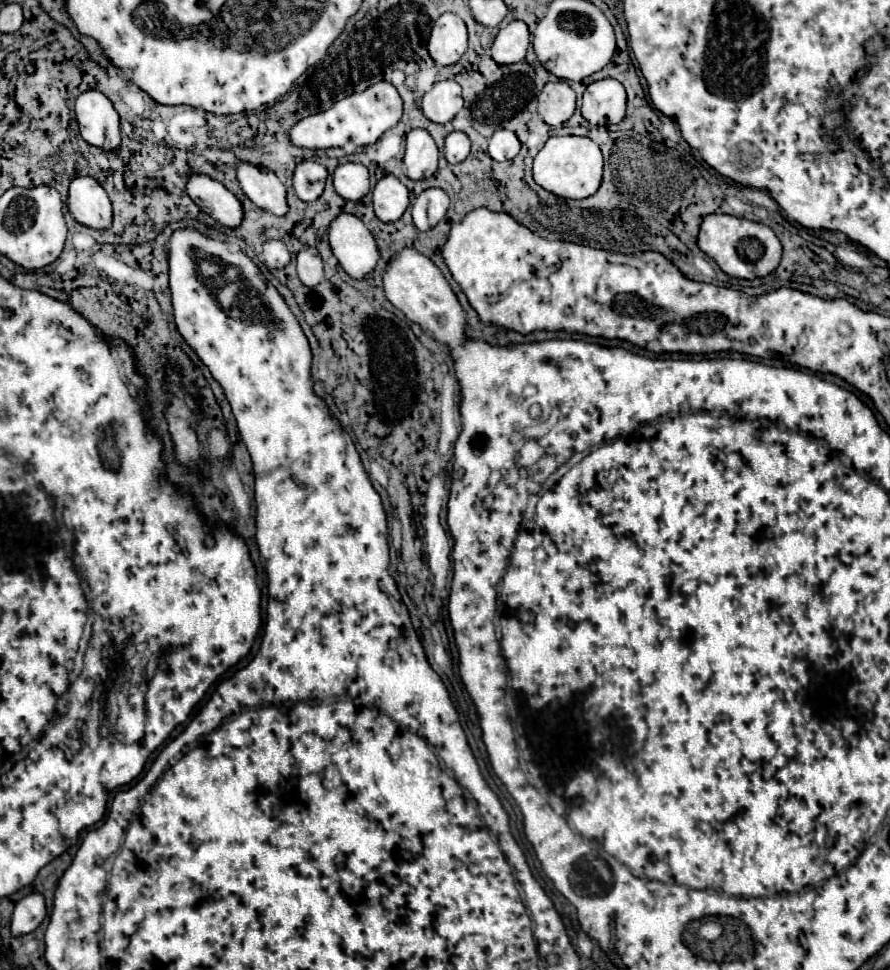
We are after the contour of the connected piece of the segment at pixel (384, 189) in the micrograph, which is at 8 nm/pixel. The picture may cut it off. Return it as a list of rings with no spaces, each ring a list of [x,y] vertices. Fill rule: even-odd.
[[[385,175],[373,189],[373,207],[375,215],[385,221],[397,221],[405,213],[409,205],[409,191],[407,187],[393,175]]]

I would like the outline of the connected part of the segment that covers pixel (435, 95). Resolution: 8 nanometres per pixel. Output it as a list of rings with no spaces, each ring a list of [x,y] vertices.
[[[453,79],[439,81],[423,97],[423,113],[435,123],[449,123],[463,109],[461,87]]]

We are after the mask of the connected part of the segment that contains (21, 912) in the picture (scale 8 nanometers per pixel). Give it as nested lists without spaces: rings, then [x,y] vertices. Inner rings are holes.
[[[31,893],[23,897],[13,911],[13,919],[11,919],[13,937],[21,937],[35,931],[45,919],[45,915],[47,915],[47,907],[45,907],[45,897],[41,893]]]

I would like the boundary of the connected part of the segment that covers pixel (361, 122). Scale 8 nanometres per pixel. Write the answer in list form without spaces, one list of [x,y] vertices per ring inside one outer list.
[[[379,81],[365,91],[351,93],[337,101],[333,107],[327,111],[319,111],[315,115],[309,115],[301,119],[293,129],[291,129],[291,141],[299,147],[307,149],[327,149],[327,147],[343,147],[349,139],[355,145],[371,145],[375,143],[387,129],[395,127],[401,119],[403,113],[403,101],[397,93],[397,89],[387,83]]]

